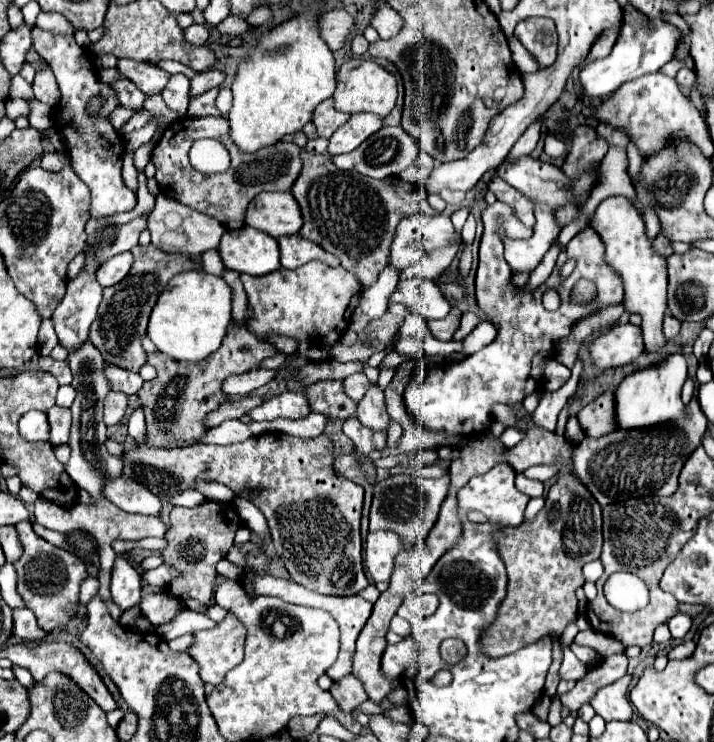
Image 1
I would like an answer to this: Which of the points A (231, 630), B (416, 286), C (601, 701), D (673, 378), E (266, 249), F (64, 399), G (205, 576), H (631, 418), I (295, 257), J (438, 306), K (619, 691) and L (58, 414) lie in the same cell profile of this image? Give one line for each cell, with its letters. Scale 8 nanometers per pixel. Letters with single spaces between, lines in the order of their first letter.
A
B J
C K
D H
E
F
G
I
L

